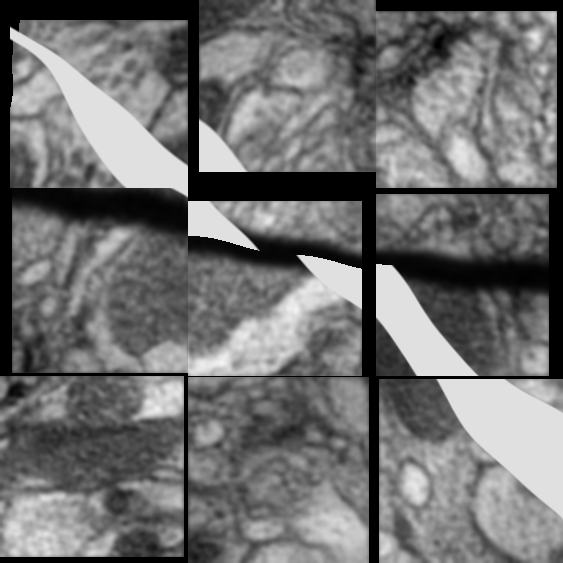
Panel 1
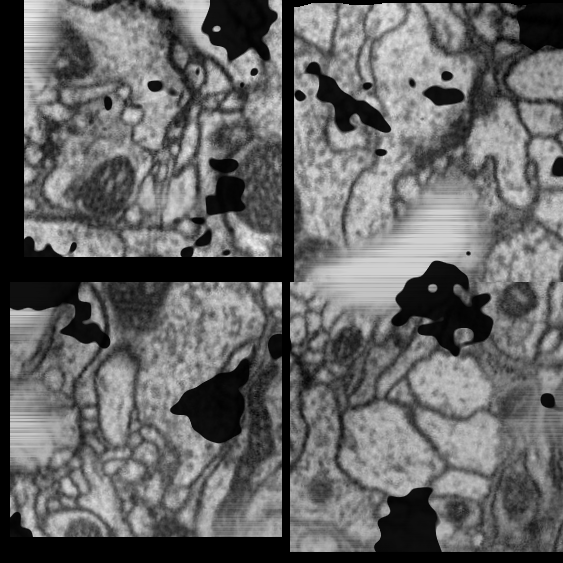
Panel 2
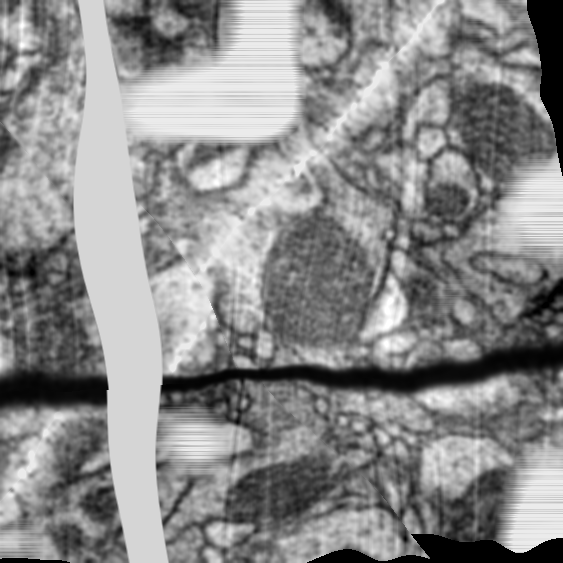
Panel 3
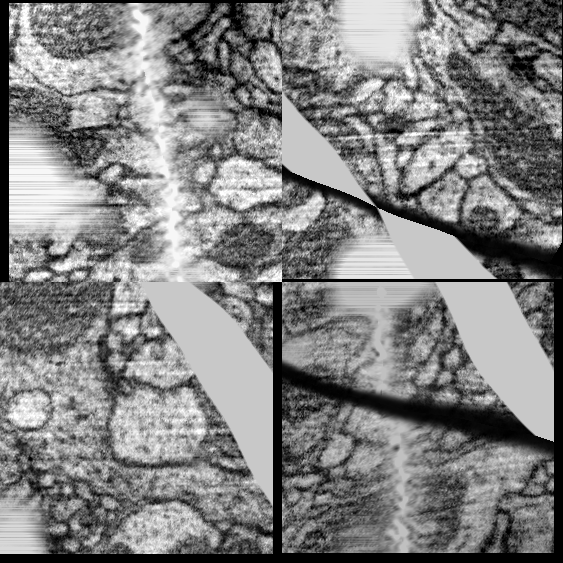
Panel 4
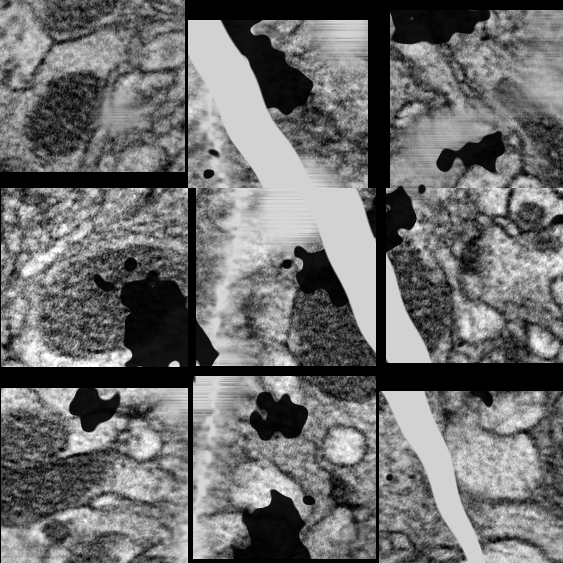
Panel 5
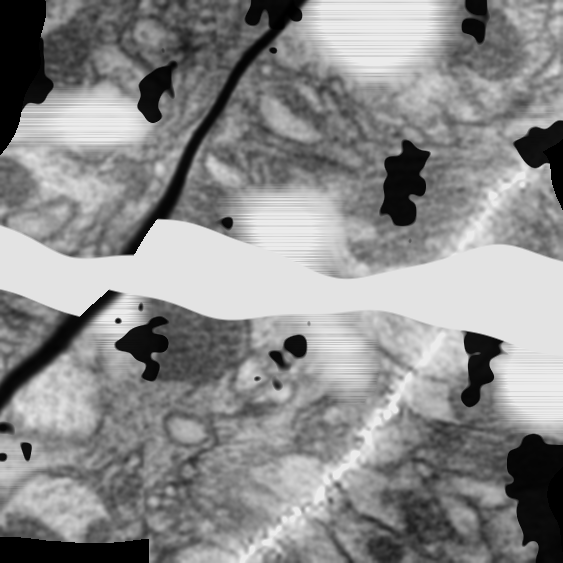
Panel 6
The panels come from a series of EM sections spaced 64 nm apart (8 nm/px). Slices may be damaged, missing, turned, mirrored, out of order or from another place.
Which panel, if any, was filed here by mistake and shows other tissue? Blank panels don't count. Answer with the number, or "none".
2

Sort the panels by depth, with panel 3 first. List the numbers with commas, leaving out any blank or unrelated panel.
3, 6, 4, 5, 1

